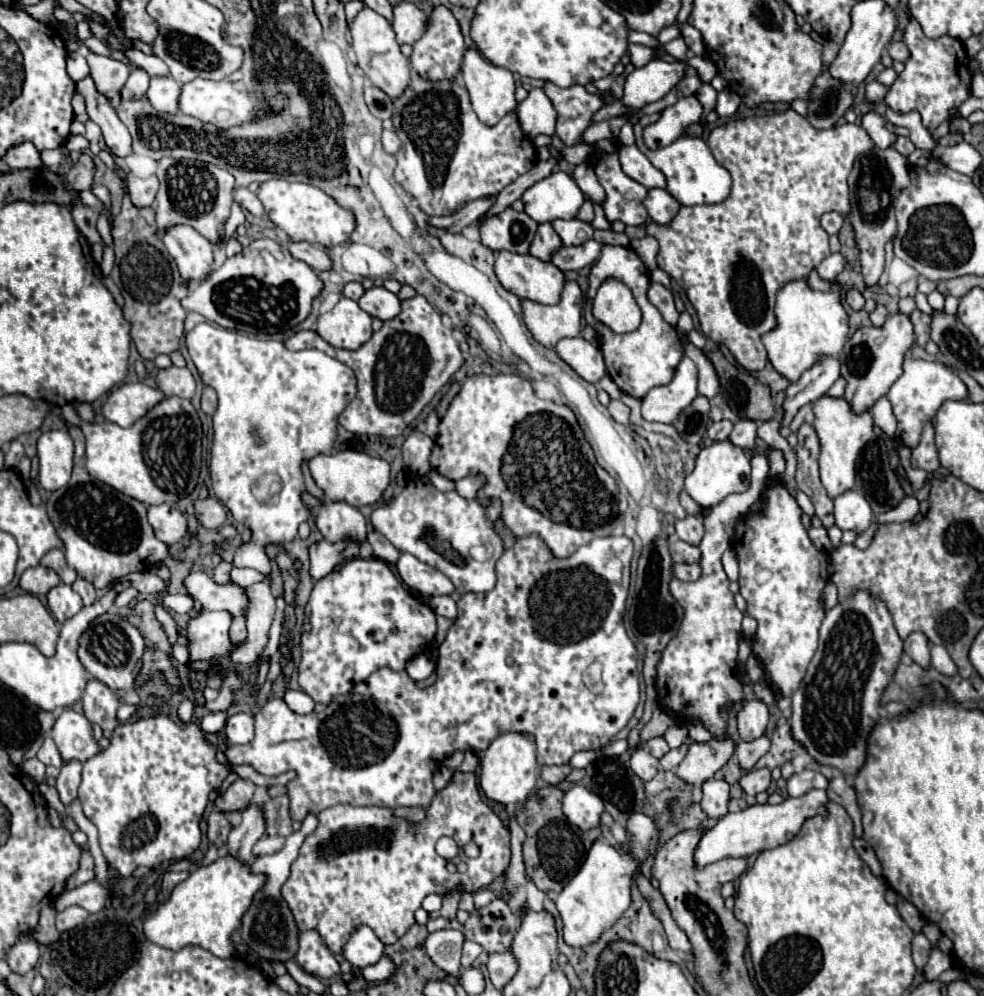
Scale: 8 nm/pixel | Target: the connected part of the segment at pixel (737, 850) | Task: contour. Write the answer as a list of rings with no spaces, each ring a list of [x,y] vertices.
[[[811,790],[799,798],[785,798],[781,804],[753,804],[741,812],[729,812],[723,816],[711,830],[707,830],[699,842],[699,848],[695,850],[695,862],[699,866],[707,866],[711,862],[717,862],[721,858],[741,858],[749,854],[759,854],[767,848],[777,848],[781,844],[787,844],[799,834],[799,828],[805,824],[811,816],[827,816],[827,794],[825,790]]]

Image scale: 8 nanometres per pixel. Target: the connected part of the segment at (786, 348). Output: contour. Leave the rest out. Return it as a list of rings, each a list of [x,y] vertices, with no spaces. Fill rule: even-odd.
[[[791,280],[777,292],[775,304],[775,318],[777,326],[761,336],[761,342],[769,354],[773,368],[783,374],[787,380],[795,382],[813,362],[817,362],[823,354],[839,354],[847,340],[849,332],[849,316],[841,304],[843,298],[843,284],[833,280],[829,282],[831,288],[827,292],[813,290],[803,280]]]

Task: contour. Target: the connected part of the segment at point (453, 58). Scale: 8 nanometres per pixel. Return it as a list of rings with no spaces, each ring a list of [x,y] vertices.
[[[439,4],[433,8],[431,16],[427,18],[427,30],[425,34],[413,44],[413,54],[411,54],[411,68],[429,78],[429,80],[455,80],[459,76],[459,68],[461,68],[461,58],[465,52],[465,44],[463,44],[463,34],[461,28],[453,16],[453,12]]]

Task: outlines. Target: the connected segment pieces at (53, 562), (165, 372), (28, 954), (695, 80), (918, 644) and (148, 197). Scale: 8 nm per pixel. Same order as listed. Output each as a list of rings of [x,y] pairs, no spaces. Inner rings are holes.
[[[53,548],[51,552],[47,552],[47,556],[43,556],[43,560],[41,560],[41,566],[55,570],[65,584],[73,584],[73,580],[77,578],[75,570],[71,570],[71,568],[67,566],[65,554],[63,554],[59,548]]]
[[[169,366],[159,370],[157,374],[157,386],[165,396],[179,396],[179,398],[193,398],[195,394],[195,380],[189,372],[189,368],[177,368]]]
[[[17,942],[13,944],[11,948],[7,948],[7,964],[13,972],[19,972],[19,974],[25,974],[29,970],[33,970],[39,962],[39,946],[37,942]]]
[[[685,76],[679,84],[681,84],[681,94],[683,96],[691,96],[691,94],[695,94],[699,90],[699,86],[703,82],[699,80],[699,76]]]
[[[911,632],[911,636],[907,636],[907,640],[903,642],[903,652],[917,664],[921,664],[923,668],[931,666],[929,660],[929,640],[927,636],[923,636],[923,632]]]
[[[135,174],[127,176],[127,188],[131,194],[131,200],[135,206],[151,206],[159,188],[157,176],[149,176],[149,178],[137,178]]]

